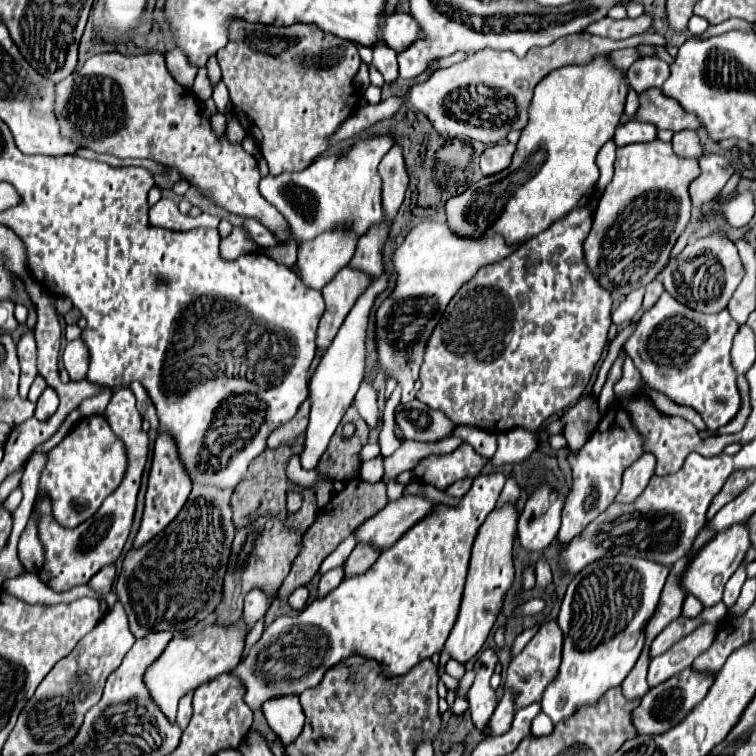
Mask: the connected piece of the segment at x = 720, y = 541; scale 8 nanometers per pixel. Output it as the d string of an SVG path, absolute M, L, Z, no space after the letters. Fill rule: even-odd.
M746 522L734 524L732 528L726 528L726 530L718 532L716 538L712 538L696 554L696 560L692 560L692 564L688 566L688 572L684 572L684 588L686 588L686 592L694 594L704 606L714 606L716 602L720 602L724 584L736 572L736 568L744 562L744 556L746 556L748 548L750 548L750 534L748 534L748 524ZM716 578L720 578L718 584L716 584Z

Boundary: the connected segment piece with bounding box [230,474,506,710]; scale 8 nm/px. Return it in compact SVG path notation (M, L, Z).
M502 474L476 476L470 492L460 500L458 508L440 504L432 516L426 516L420 524L412 526L394 546L384 550L370 570L344 578L336 590L332 590L324 598L316 598L306 606L306 610L298 612L296 616L276 618L264 630L262 638L250 648L246 658L230 672L246 688L244 702L252 710L260 710L262 704L272 698L300 696L304 690L316 688L332 666L352 654L376 660L384 676L402 676L422 660L432 658L436 652L442 652L444 642L458 618L472 540L476 538L480 524L494 510L504 482L506 478Z

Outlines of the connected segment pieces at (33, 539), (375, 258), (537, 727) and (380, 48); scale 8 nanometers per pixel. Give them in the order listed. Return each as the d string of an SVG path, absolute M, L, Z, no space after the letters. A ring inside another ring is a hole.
M33 511L19 539L17 551L19 560L28 572L38 572L38 568L44 566L44 549L38 537L38 529L33 527Z
M382 220L380 224L370 226L370 230L364 236L360 236L356 254L348 266L364 270L370 278L380 276L384 272L382 252L384 252L388 234L390 234L390 222L388 220Z
M540 712L534 720L532 720L532 730L530 730L530 734L536 738L536 736L548 736L548 734L552 734L552 730L554 730L554 722L548 718L548 716L544 716L544 712Z
M376 44L376 48L372 48L372 50L374 50L372 64L380 70L386 84L394 84L396 78L398 78L396 52L392 52L390 48L384 48L384 44Z

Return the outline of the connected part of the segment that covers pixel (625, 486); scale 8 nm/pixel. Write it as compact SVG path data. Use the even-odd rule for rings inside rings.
M642 454L640 460L636 460L630 468L626 468L626 472L622 476L622 488L616 494L614 502L628 504L628 502L636 500L640 496L640 492L646 488L648 480L652 478L654 466L656 466L656 458L652 454Z

